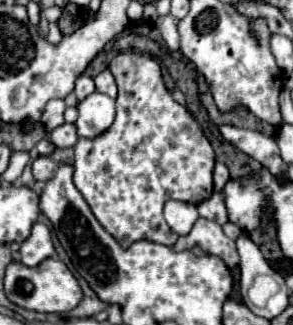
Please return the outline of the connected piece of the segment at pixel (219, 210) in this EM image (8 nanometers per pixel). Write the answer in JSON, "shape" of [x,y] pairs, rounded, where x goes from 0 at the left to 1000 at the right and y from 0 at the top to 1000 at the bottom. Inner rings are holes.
{"shape":[[[734,588],[713,612],[700,612],[693,625],[672,631],[672,649],[679,649],[686,668],[720,674],[720,680],[734,680],[747,692],[782,686],[782,662],[768,649],[768,594]]]}

